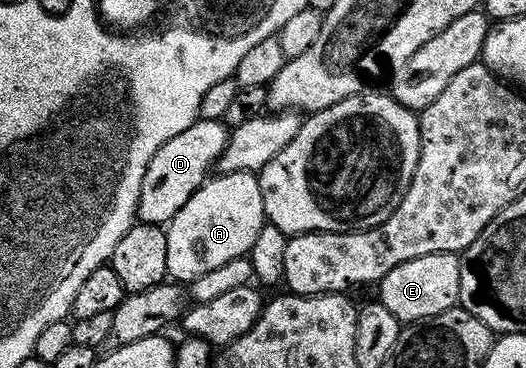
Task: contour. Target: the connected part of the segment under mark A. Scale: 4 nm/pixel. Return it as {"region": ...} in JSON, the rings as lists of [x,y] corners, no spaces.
{"region":[[[233,172],[208,177],[166,227],[168,275],[176,283],[187,284],[205,272],[213,272],[213,268],[221,268],[221,264],[229,260],[244,257],[263,225],[261,188],[254,173]]]}

